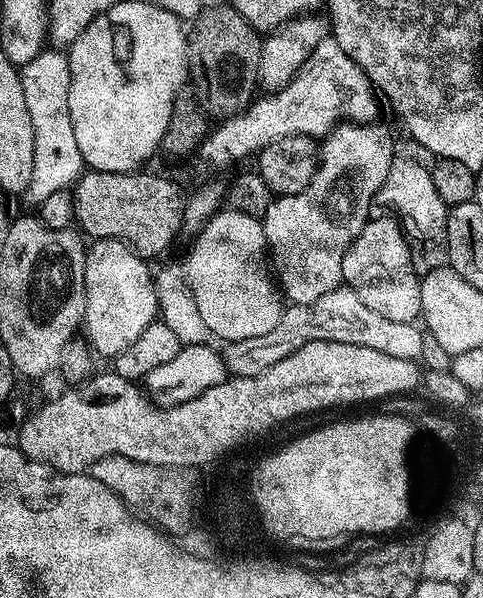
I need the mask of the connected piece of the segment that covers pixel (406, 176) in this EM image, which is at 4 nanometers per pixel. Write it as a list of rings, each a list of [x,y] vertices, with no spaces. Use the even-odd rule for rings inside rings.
[[[395,157],[387,179],[377,194],[377,201],[383,202],[390,209],[387,211],[396,215],[406,240],[412,240],[412,244],[426,244],[426,242],[434,244],[434,240],[442,240],[444,244],[448,244],[446,227],[448,207],[444,204],[444,200],[440,200],[436,184],[432,184],[429,165],[421,166],[414,158]]]

